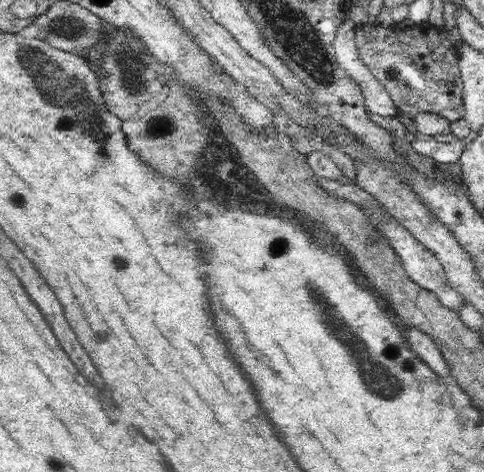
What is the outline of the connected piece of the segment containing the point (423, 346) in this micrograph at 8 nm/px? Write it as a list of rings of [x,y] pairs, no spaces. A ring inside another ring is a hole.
[[[407,326],[405,339],[413,350],[427,362],[427,365],[446,380],[452,380],[451,370],[443,358],[443,354],[430,335],[419,331],[416,327]]]

